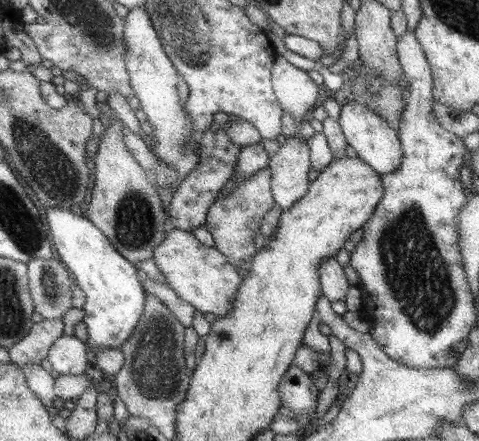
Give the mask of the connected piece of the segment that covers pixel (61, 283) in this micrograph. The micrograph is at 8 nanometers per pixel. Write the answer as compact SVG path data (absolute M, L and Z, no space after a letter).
M32 259L28 261L29 290L33 292L33 303L36 312L42 315L44 320L64 317L72 307L72 281L70 273L65 265L56 259Z

